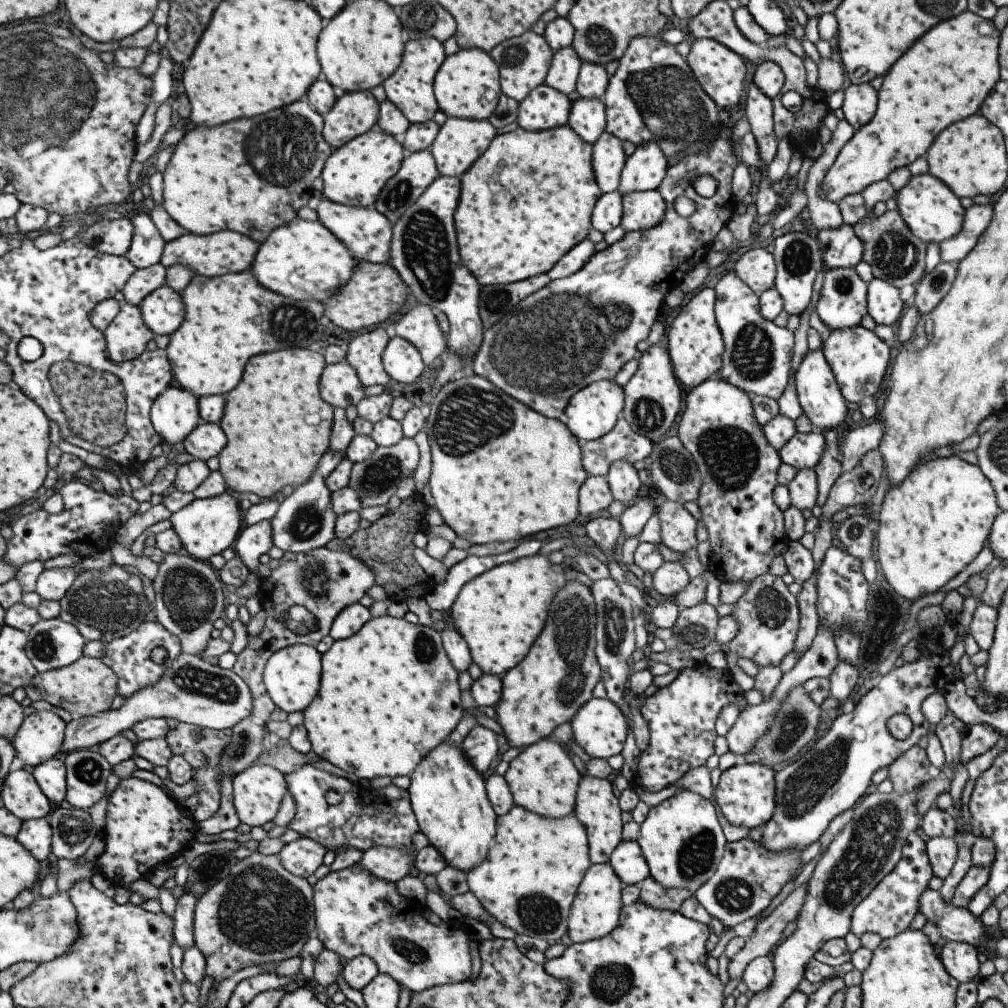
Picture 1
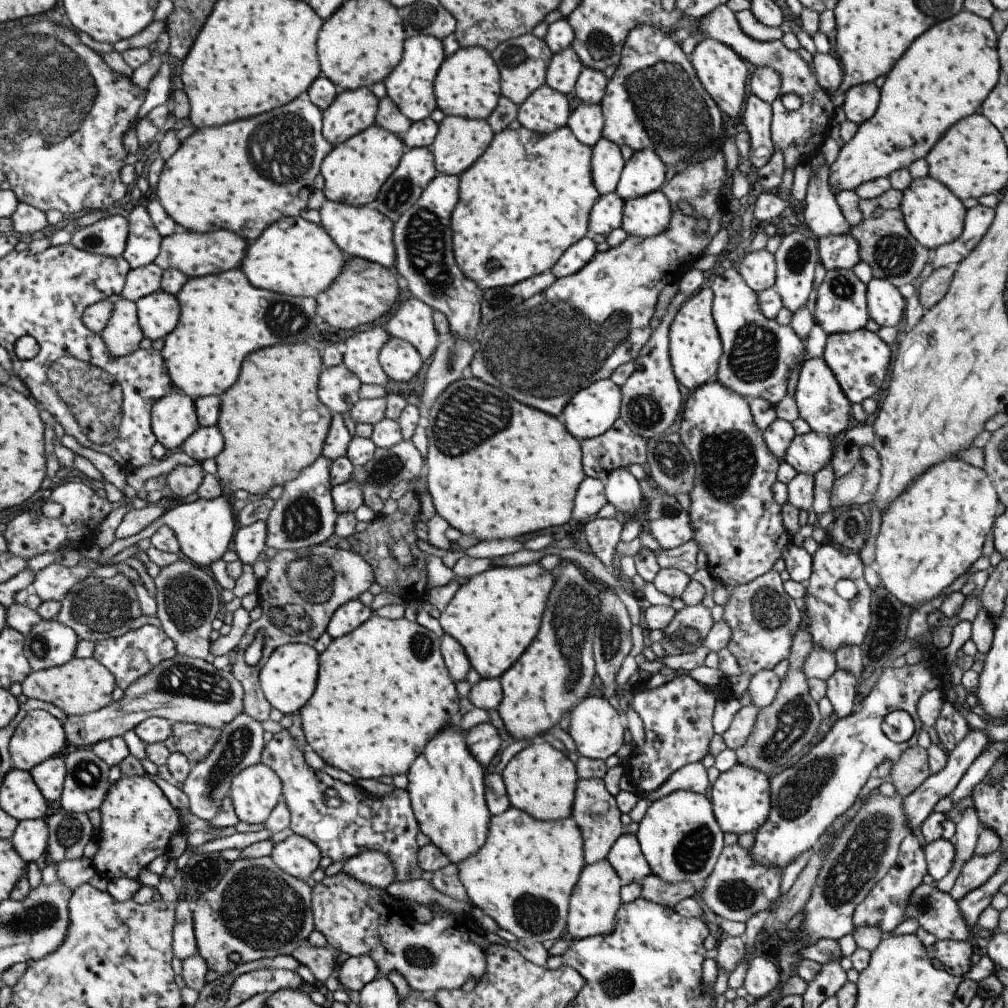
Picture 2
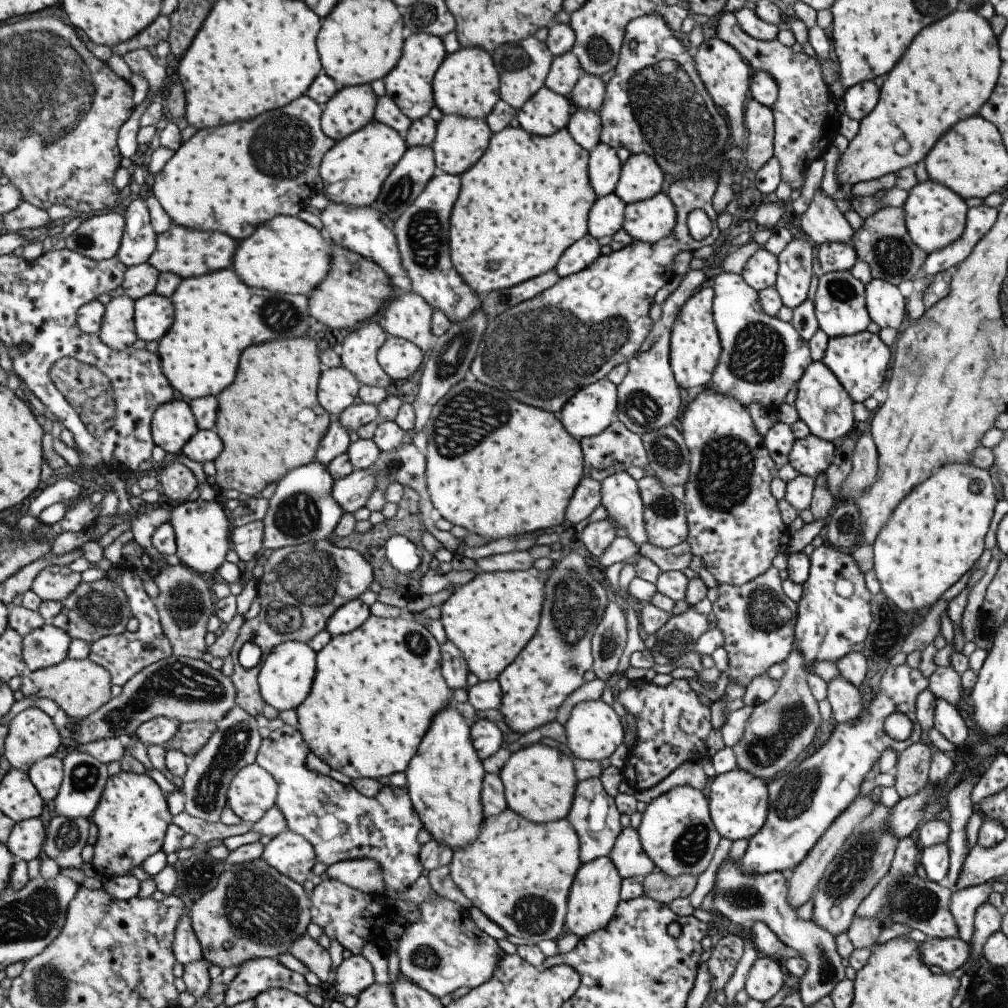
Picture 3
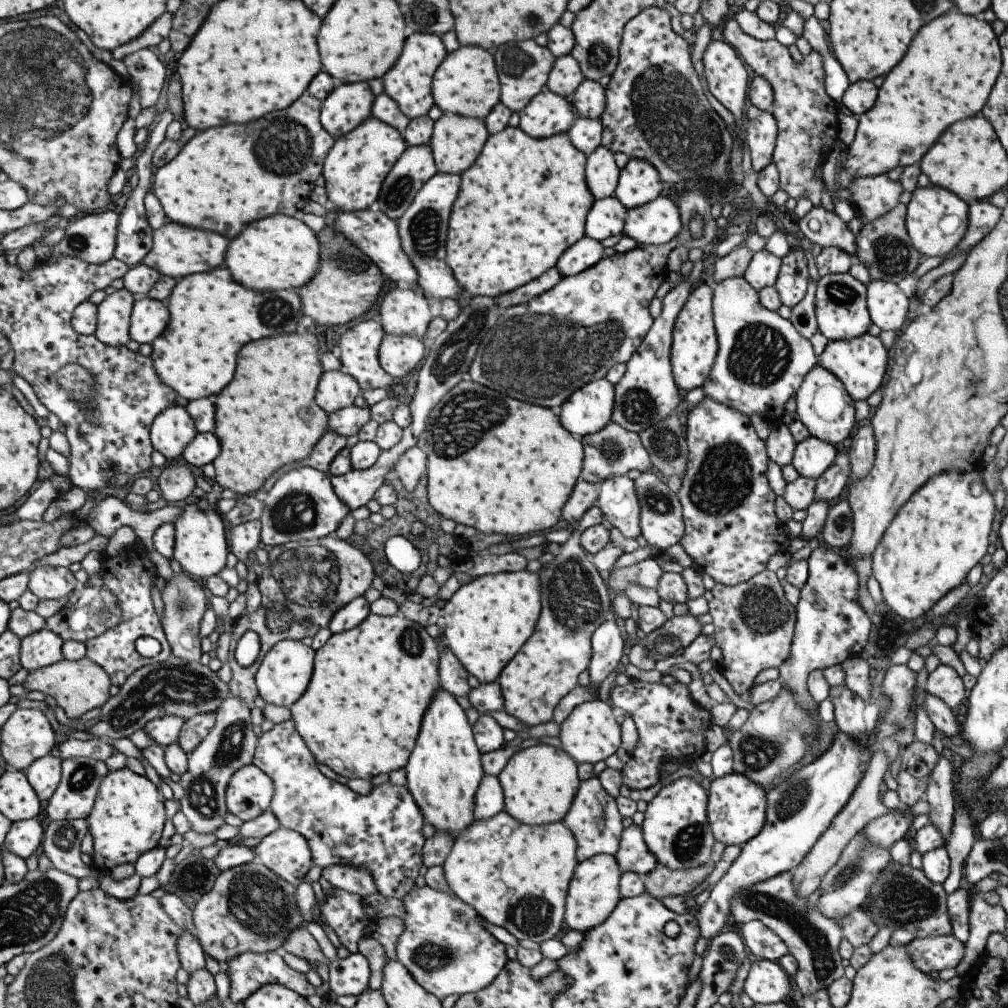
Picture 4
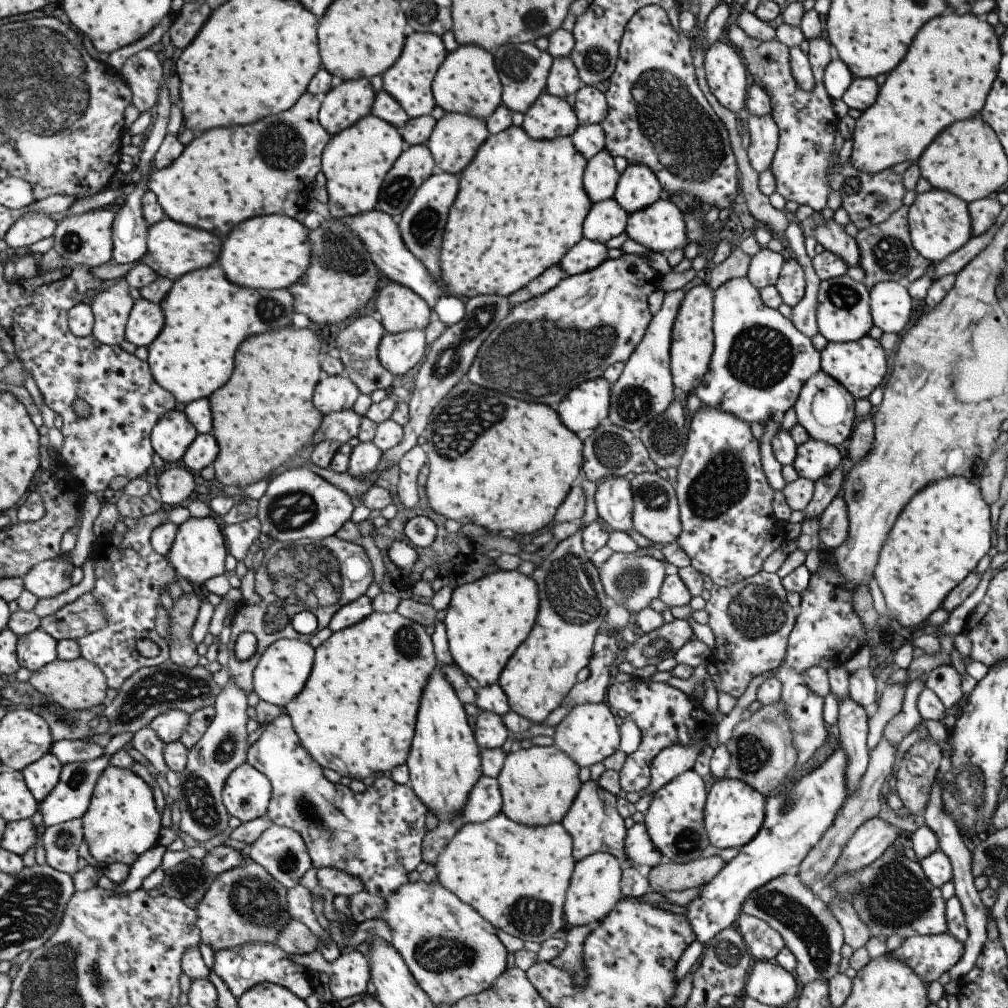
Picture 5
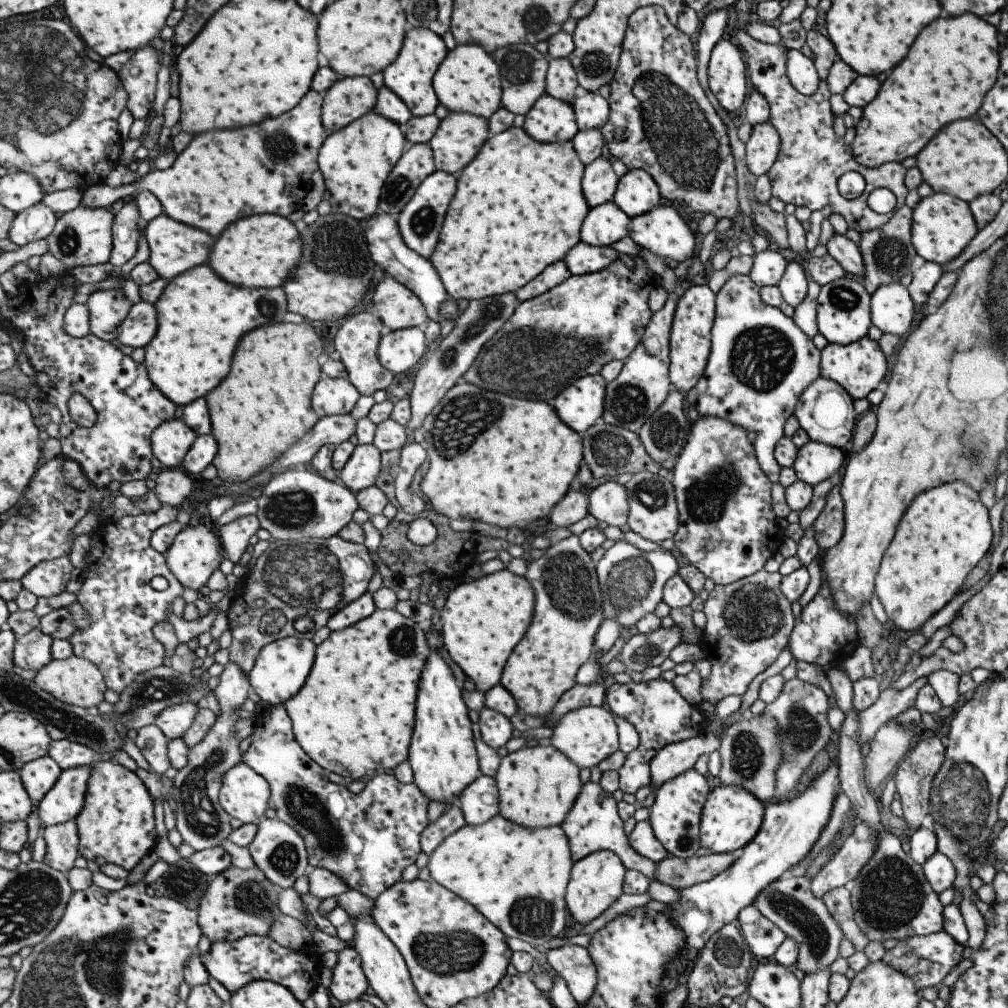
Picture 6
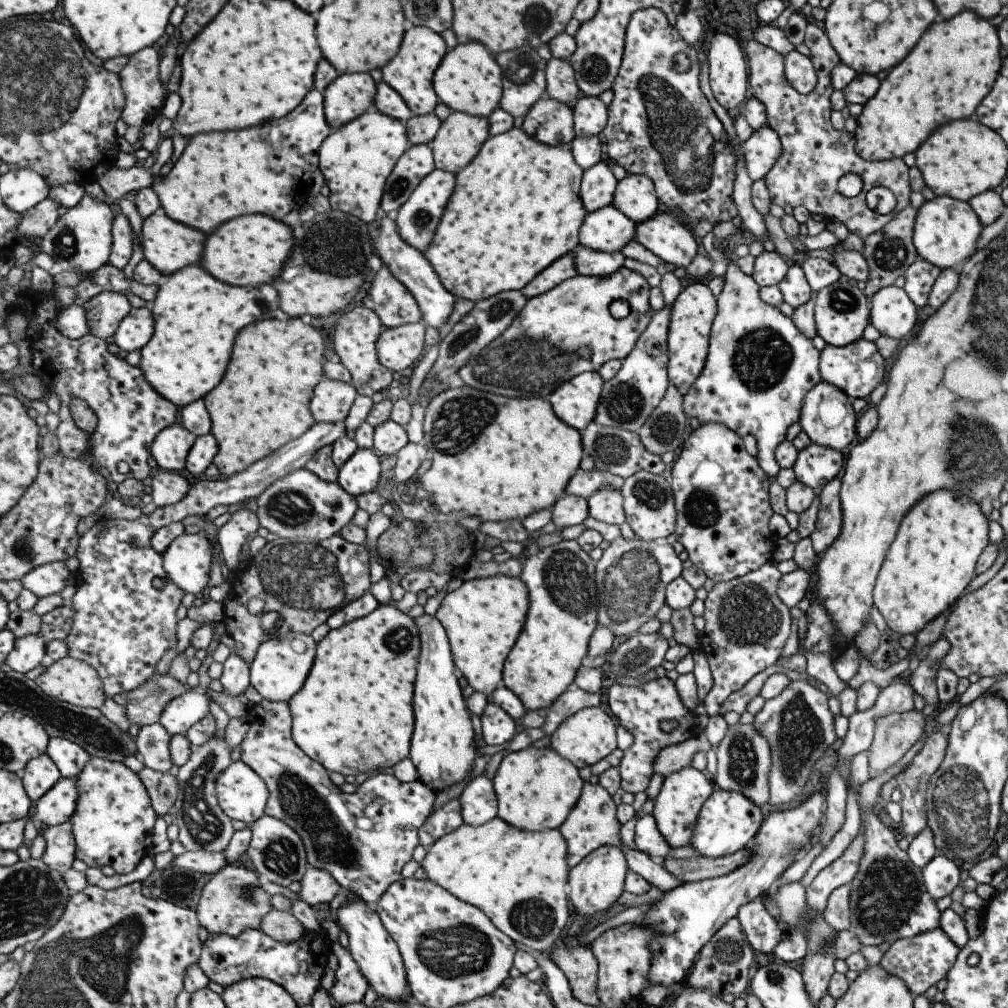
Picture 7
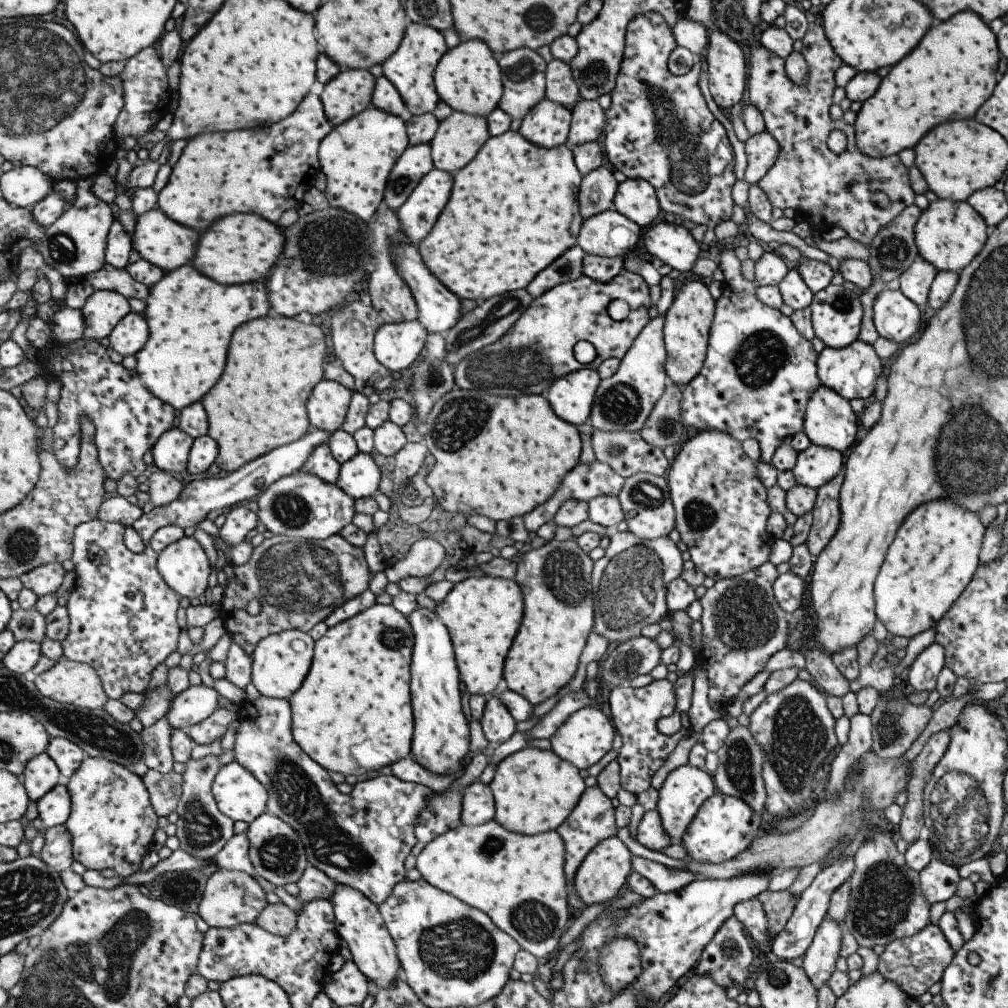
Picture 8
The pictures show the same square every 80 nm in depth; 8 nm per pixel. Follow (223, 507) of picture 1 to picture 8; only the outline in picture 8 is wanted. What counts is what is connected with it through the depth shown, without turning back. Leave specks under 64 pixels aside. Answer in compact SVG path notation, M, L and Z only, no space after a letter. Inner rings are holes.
M183 537L160 553L158 562L168 585L181 596L201 596L209 586L211 566L205 547L193 537Z

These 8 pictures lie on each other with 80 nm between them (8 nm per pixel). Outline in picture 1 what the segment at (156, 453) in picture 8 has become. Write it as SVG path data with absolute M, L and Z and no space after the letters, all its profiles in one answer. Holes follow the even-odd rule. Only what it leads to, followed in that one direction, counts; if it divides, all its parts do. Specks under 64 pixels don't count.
M171 386L157 397L152 408L152 421L166 442L171 443L172 447L181 447L183 441L203 422L200 398L181 386Z

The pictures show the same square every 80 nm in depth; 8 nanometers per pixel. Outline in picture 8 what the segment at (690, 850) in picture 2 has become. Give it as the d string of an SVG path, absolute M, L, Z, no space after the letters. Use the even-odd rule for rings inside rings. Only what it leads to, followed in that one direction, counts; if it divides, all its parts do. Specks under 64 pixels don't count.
M689 764L678 766L667 773L658 790L655 810L659 813L661 826L671 843L681 842L687 825L692 821L700 806L715 792L713 780L705 770L699 770Z

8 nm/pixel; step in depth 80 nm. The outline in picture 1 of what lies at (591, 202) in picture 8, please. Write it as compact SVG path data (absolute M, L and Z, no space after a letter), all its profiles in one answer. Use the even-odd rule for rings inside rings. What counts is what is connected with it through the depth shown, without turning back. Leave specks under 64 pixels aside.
M604 130L592 144L590 159L593 181L601 194L618 190L620 172L626 159L621 143L617 137Z

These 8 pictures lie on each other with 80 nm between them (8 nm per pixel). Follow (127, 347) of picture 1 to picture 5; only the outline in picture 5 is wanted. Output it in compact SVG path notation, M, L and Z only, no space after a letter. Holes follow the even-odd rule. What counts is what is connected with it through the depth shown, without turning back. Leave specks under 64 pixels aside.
M125 276L103 291L95 292L92 307L96 321L94 337L111 346L123 344L129 317L135 308Z

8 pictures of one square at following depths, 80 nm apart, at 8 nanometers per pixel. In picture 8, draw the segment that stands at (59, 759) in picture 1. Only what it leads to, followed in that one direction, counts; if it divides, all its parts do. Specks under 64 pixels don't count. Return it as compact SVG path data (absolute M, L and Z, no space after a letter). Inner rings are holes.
M47 752L29 762L22 779L32 802L36 803L65 781L60 766Z

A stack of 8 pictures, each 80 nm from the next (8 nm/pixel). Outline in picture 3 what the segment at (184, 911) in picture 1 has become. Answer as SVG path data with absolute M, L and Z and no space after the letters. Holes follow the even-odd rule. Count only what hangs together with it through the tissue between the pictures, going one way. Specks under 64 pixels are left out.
M190 912L180 918L180 924L176 928L174 953L183 966L204 958L203 947L192 925Z

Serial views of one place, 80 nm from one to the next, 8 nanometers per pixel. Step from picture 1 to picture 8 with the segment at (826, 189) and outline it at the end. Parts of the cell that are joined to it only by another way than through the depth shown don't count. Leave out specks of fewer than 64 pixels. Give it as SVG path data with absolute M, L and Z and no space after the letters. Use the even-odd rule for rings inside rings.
M959 11L955 13L951 18L941 21L937 26L930 26L925 34L920 38L917 46L913 47L913 50L904 56L896 65L893 65L891 70L885 77L880 79L877 90L870 96L865 102L861 103L860 109L856 113L854 121L854 141L856 142L857 150L868 157L874 159L880 159L881 157L897 155L905 149L912 149L933 127L944 123L945 121L956 121L963 119L973 119L975 111L985 102L986 98L993 92L995 86L995 72L997 72L997 62L999 62L999 51L996 43L995 33L975 14L971 11Z

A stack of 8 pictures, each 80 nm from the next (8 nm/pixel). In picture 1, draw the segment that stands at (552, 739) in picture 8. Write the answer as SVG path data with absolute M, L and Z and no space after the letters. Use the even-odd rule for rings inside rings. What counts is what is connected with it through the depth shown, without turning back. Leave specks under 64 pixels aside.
M594 697L581 706L570 720L573 738L581 750L584 750L585 754L591 758L601 758L601 760L607 760L609 756L615 756L621 752L623 741L627 736L626 724L626 718L616 702L607 698Z

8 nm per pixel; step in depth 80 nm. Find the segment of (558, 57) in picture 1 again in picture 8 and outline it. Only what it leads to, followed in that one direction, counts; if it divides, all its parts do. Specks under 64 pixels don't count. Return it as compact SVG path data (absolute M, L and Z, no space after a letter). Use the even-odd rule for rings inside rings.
M552 59L544 70L544 98L571 109L579 99L568 63Z

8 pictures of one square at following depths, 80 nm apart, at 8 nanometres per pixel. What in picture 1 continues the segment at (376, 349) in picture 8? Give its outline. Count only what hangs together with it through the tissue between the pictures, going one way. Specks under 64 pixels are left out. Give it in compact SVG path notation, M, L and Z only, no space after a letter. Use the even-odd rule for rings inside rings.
M397 336L388 339L381 353L381 362L390 378L401 384L411 384L423 372L424 366L417 349Z

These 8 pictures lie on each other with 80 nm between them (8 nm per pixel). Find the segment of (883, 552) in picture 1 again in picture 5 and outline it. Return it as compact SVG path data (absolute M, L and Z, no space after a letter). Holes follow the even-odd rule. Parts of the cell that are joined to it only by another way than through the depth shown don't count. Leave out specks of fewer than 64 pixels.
M962 476L943 478L931 482L919 490L897 515L878 552L872 578L883 595L887 611L901 626L915 626L927 619L945 595L973 571L979 559L987 553L991 544L991 520L989 505L983 500L976 479Z

